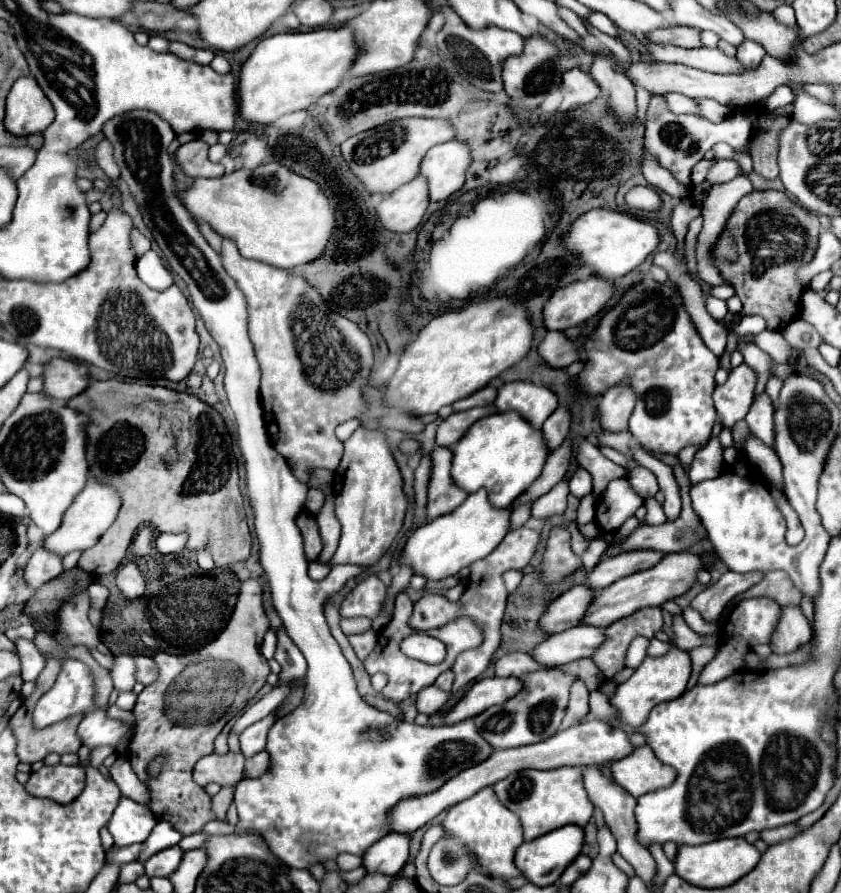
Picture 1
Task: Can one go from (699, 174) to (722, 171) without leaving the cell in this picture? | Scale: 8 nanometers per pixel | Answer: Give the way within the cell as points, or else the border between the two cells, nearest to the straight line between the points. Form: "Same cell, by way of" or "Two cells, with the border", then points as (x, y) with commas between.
Two cells, with the border (707, 180), (707, 175), (709, 173), (710, 168), (714, 164), (716, 164), (718, 160)

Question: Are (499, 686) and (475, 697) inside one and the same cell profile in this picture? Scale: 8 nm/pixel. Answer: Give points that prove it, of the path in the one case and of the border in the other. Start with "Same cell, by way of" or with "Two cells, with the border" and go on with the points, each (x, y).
Same cell, by way of (476, 691)

